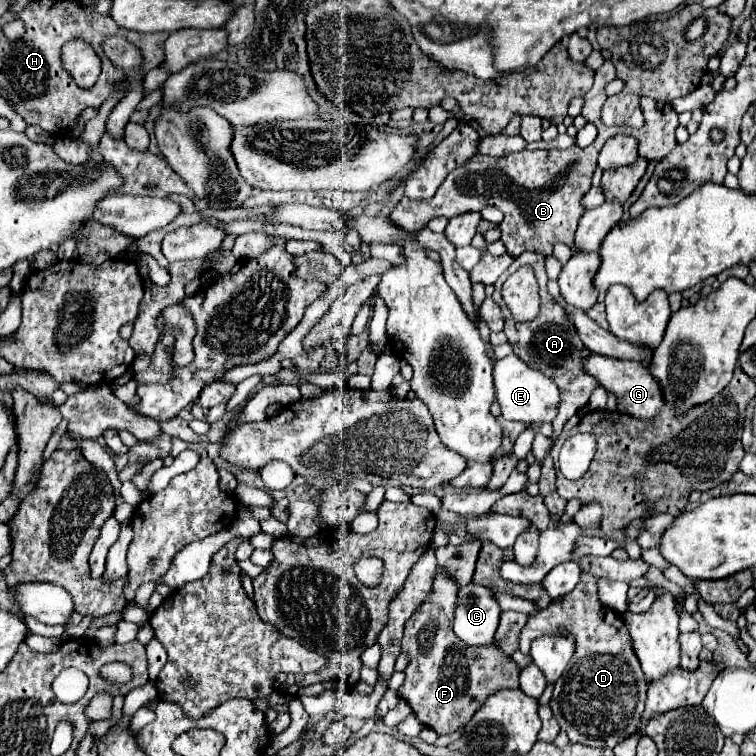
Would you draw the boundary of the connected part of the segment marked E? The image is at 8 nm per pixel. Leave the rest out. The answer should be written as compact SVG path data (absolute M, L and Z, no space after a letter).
M514 354L496 360L494 364L494 386L496 386L496 398L502 408L504 420L520 420L520 422L552 422L556 418L559 405L559 389L548 380L542 372L536 372L528 368L520 358Z

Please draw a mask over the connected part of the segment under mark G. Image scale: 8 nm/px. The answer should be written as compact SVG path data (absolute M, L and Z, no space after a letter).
M592 354L586 360L586 368L588 368L588 374L596 376L596 380L606 390L616 394L616 398L618 398L618 412L624 412L628 416L642 418L642 420L654 420L658 416L660 408L664 406L664 396L662 396L660 382L640 362L616 360L616 358L606 358L606 356Z

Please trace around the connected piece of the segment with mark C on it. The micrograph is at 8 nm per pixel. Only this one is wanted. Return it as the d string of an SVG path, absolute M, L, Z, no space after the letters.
M470 582L460 588L456 602L454 634L472 646L494 644L500 616L500 604L494 592L482 584Z

